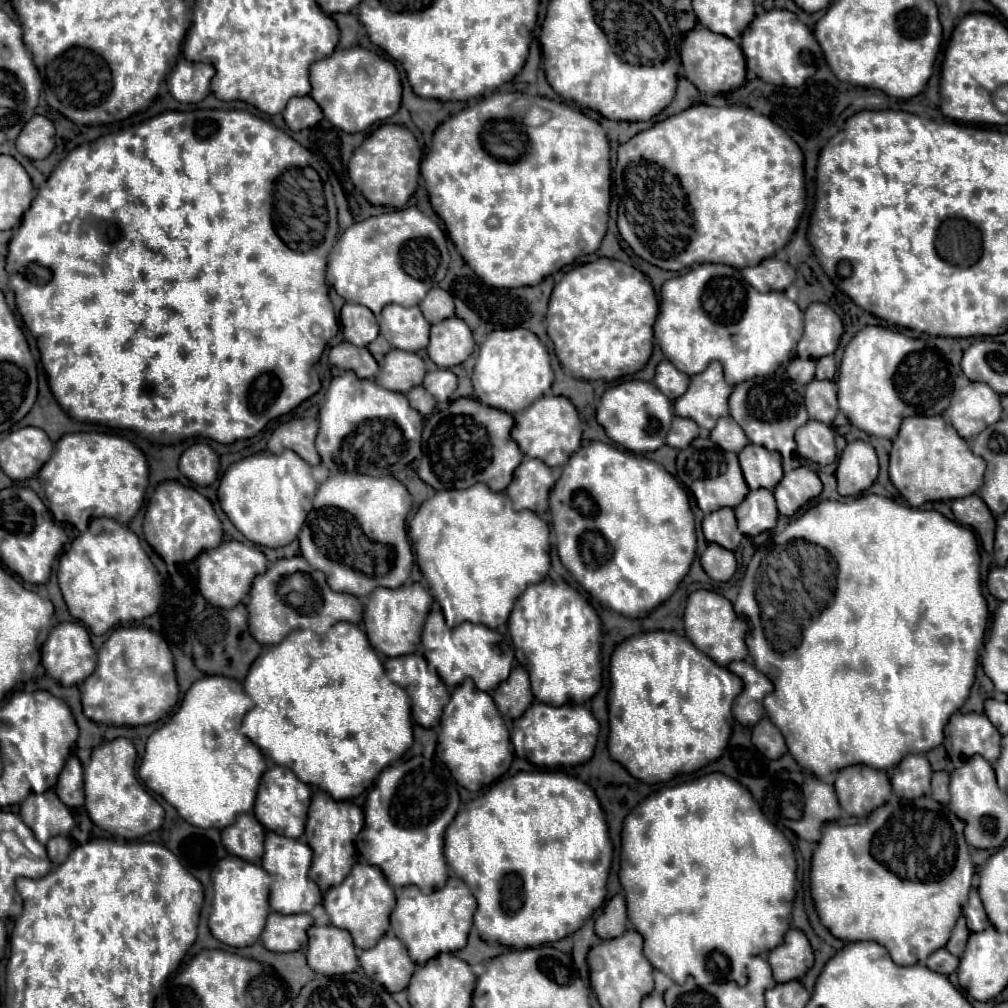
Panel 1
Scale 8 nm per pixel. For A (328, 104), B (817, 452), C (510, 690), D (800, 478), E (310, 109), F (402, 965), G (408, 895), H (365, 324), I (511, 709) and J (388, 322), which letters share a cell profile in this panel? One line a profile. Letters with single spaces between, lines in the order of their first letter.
A
B
C I
D
E
F
G
H
J

